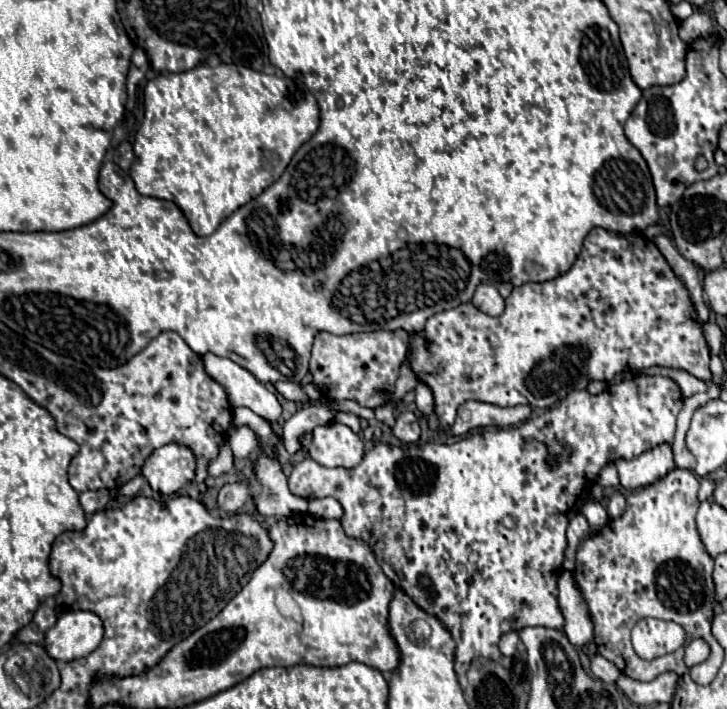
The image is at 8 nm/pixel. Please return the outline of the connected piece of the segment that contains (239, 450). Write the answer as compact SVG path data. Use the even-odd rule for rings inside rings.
M249 426L237 428L237 432L233 436L229 436L227 442L229 442L235 458L247 458L259 446L257 436L255 436L255 432Z

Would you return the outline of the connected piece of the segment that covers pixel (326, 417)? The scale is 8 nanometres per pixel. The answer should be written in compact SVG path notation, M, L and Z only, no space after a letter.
M313 402L305 404L299 408L285 424L283 424L283 442L289 454L299 452L299 436L303 432L311 432L319 424L331 424L337 416L337 410L323 404L323 402Z

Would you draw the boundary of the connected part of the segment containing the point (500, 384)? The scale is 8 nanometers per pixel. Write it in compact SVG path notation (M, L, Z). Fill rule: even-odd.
M593 228L567 274L543 284L529 282L513 288L501 316L491 318L467 302L431 316L425 332L419 334L419 340L417 334L411 334L411 368L417 378L433 390L435 412L443 426L453 422L453 414L457 414L457 408L467 400L489 402L503 408L519 404L549 408L555 398L563 400L575 386L579 390L585 388L589 380L611 382L623 368L643 370L649 366L665 366L687 370L695 378L711 382L711 352L703 338L689 292L655 244L645 240L639 232L617 236L603 228Z

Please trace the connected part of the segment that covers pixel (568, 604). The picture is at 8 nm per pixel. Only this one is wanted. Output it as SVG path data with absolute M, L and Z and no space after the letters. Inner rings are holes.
M563 572L559 578L559 608L565 618L565 634L573 646L583 646L593 636L593 622L587 614L587 604L573 584L573 574Z

